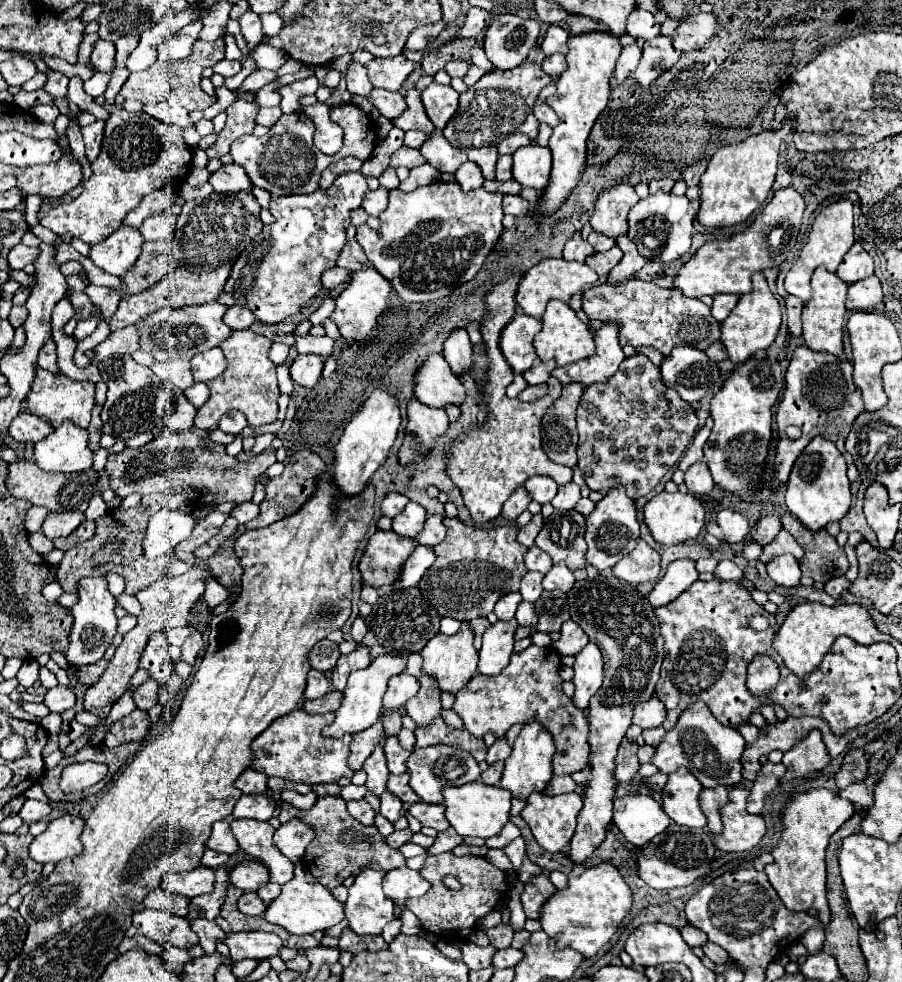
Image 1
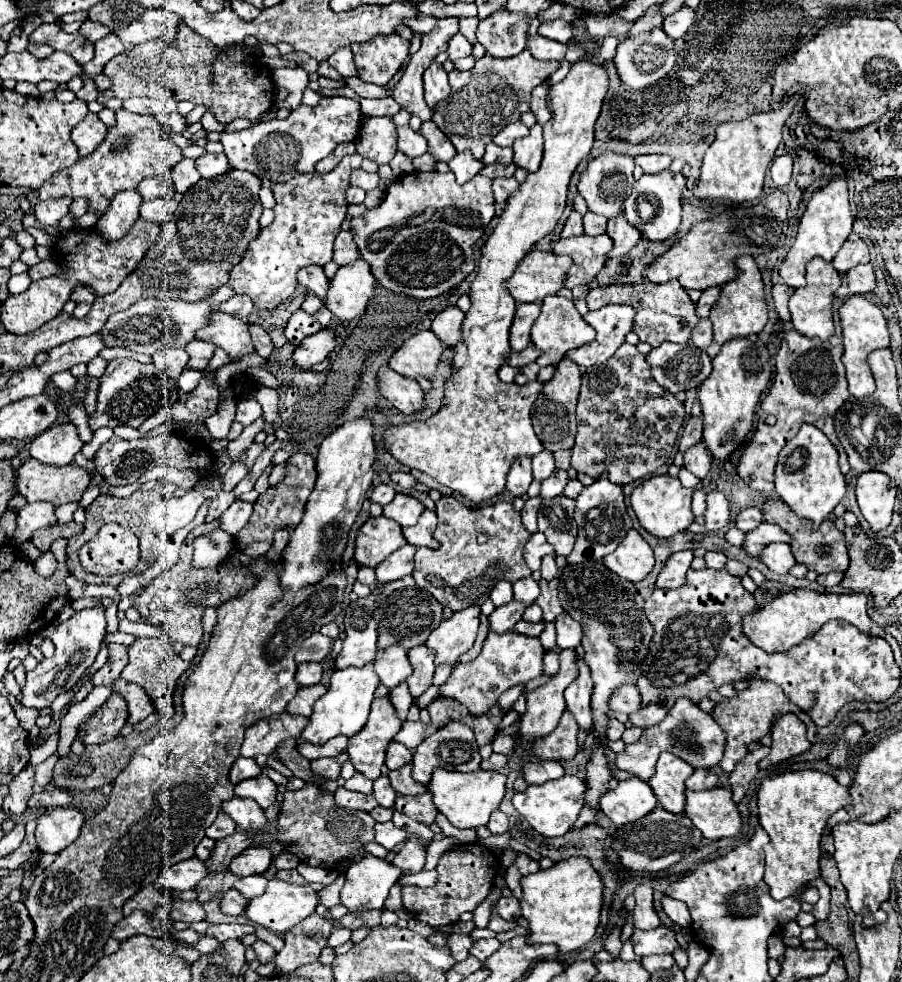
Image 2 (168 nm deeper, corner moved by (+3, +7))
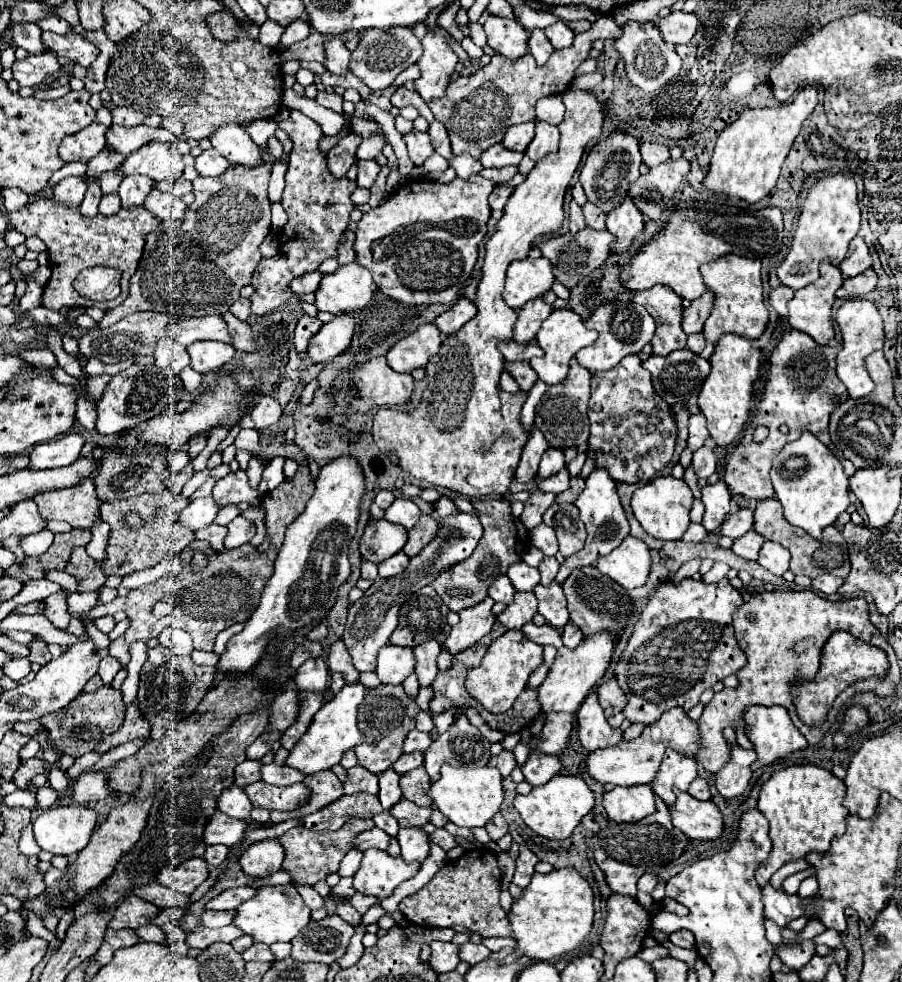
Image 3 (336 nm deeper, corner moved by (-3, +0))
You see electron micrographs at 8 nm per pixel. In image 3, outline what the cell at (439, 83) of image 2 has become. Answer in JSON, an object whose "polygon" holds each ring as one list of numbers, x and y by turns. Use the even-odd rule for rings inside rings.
{"polygon":[[434,27,422,39,424,55,418,63,422,77,418,81,414,81,414,85,426,103,434,97,444,95,444,91,450,83,450,75,454,73,454,67,458,63,458,55,450,49,450,45,446,41,448,37,450,37,448,31]]}

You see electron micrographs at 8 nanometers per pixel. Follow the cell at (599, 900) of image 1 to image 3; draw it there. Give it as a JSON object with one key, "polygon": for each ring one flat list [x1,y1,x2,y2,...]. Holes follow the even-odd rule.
{"polygon":[[554,869,546,875,534,873,530,885,508,911,510,937,516,941,516,951,532,961,550,961,566,955,582,945,592,929,594,893,588,881,574,869]]}

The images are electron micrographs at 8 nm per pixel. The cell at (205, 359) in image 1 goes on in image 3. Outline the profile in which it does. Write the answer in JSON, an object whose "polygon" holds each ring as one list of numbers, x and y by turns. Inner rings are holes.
{"polygon":[[196,341,188,347,190,367,198,373,214,373,234,357,236,349,222,341]]}

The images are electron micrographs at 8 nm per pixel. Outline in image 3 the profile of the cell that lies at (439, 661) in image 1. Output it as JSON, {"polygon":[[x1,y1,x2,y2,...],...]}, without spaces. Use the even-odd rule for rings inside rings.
{"polygon":[[486,597,484,601,476,603,474,607,462,609,460,621,452,627,448,639,446,639,446,649,456,655,460,651,464,651,466,647,470,647,472,643,478,643,484,635,488,635,488,631,492,629,496,617,492,615,492,597]]}

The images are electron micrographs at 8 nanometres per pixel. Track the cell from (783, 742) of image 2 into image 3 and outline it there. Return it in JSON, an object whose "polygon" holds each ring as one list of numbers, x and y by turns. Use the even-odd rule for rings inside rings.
{"polygon":[[762,705,746,707,744,709,744,727,748,733,748,741,754,745,754,751,758,755,758,759,750,765,752,771,756,771,764,765,770,765,776,759,780,759,788,753,794,753,798,749,804,749,808,745,804,735,794,727,788,711,784,707,778,707,778,705,774,705,774,707,762,707]]}

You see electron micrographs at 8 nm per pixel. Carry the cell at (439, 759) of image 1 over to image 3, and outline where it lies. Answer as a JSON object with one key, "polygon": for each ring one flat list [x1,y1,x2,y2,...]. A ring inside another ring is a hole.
{"polygon":[[458,715,450,729,432,741,424,757,424,767,430,779,436,781,444,763,454,767,484,767,490,759,490,743,466,715]]}

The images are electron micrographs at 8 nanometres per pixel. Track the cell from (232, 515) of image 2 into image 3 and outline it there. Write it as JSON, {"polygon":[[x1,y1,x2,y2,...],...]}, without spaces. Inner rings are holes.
{"polygon":[[238,515,236,519,232,519,228,523,228,535,224,539,224,547,226,549,236,549,244,543,250,543,250,539,256,535,256,525,248,519,244,519,242,515]]}

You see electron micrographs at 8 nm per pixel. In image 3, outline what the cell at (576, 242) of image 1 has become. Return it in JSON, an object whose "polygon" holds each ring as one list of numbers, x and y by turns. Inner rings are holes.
{"polygon":[[572,199,570,201,570,213,568,213,568,227,570,227,570,233,586,227,584,223,584,215,582,215,582,207]]}

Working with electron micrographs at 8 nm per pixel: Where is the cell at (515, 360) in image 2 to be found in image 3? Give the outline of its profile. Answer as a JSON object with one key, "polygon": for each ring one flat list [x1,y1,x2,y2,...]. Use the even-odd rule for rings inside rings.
{"polygon":[[514,339,512,341,502,341,500,345,500,353,504,355,506,361,530,361,532,357,540,357,544,355,544,351,540,349,540,345,536,343,516,343]]}

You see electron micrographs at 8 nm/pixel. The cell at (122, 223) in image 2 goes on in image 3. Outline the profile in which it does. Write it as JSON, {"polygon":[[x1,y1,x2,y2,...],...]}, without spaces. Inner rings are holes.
{"polygon":[[126,175,120,183,120,199,122,199,122,207,138,207,144,203,144,197,148,195,148,191,152,191,154,181,144,177,144,175]]}

